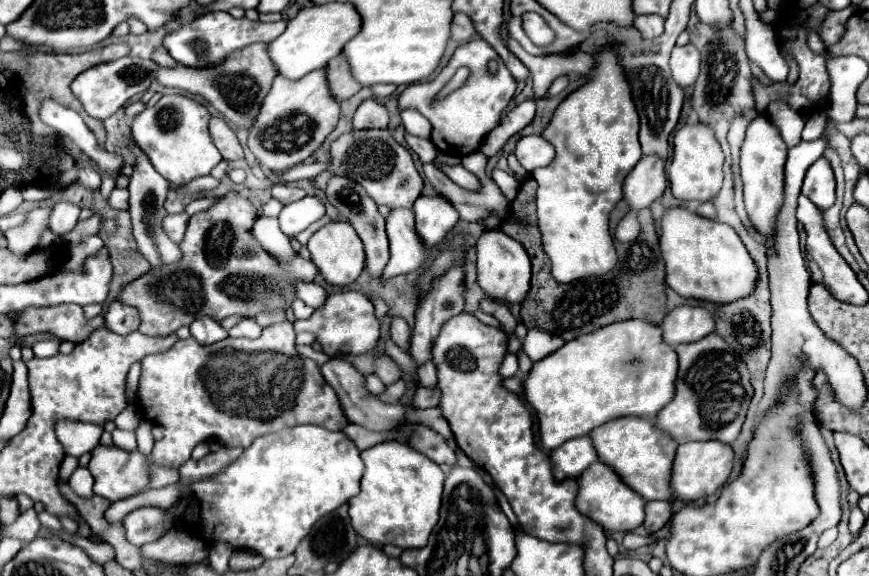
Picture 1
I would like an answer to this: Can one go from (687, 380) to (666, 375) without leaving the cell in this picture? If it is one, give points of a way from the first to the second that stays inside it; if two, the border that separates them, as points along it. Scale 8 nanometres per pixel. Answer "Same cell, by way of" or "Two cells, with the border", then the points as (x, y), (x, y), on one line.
Two cells, with the border (654, 418), (672, 401), (673, 396), (676, 394), (679, 359), (675, 346)

